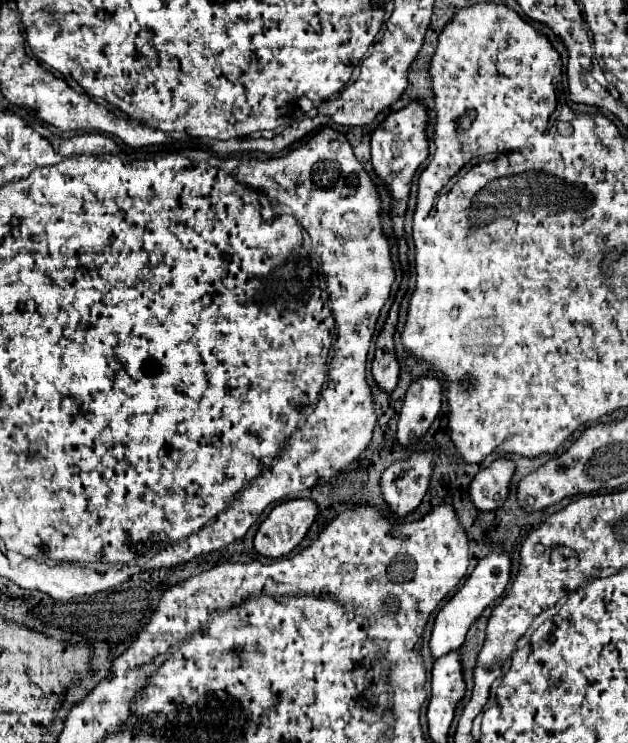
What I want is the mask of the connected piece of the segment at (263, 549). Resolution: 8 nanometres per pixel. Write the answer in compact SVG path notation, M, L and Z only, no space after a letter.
M289 499L273 507L255 535L255 549L265 557L283 557L291 553L307 535L317 515L317 503L311 499Z

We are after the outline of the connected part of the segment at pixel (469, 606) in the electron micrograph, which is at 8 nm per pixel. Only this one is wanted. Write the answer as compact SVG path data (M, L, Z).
M503 545L495 547L489 555L485 555L479 561L479 565L467 577L463 587L437 613L437 619L433 625L433 635L431 635L431 653L435 659L449 651L457 651L463 645L471 623L483 613L485 607L489 607L495 599L499 599L503 595L503 591L509 583L509 577L511 577L511 555L507 553L507 549Z

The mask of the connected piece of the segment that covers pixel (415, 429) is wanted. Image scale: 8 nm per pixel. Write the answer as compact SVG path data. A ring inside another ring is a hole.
M423 375L409 385L397 429L397 441L403 447L413 445L427 433L441 411L441 397L441 381L435 377Z

